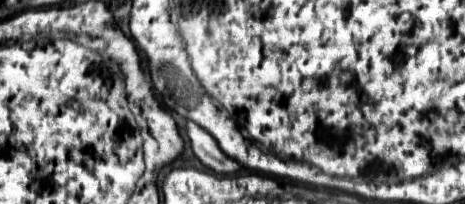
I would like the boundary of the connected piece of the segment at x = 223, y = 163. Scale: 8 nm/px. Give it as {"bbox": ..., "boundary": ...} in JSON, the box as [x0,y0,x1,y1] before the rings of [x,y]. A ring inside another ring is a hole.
{"bbox":[186,122,242,174],"boundary":[[[186,122],[186,132],[188,138],[192,140],[192,150],[196,154],[196,158],[210,170],[218,172],[218,174],[236,174],[242,170],[242,166],[238,162],[234,162],[234,158],[230,160],[218,146],[218,142],[214,142],[214,138],[202,130],[198,124],[194,122]]]}

